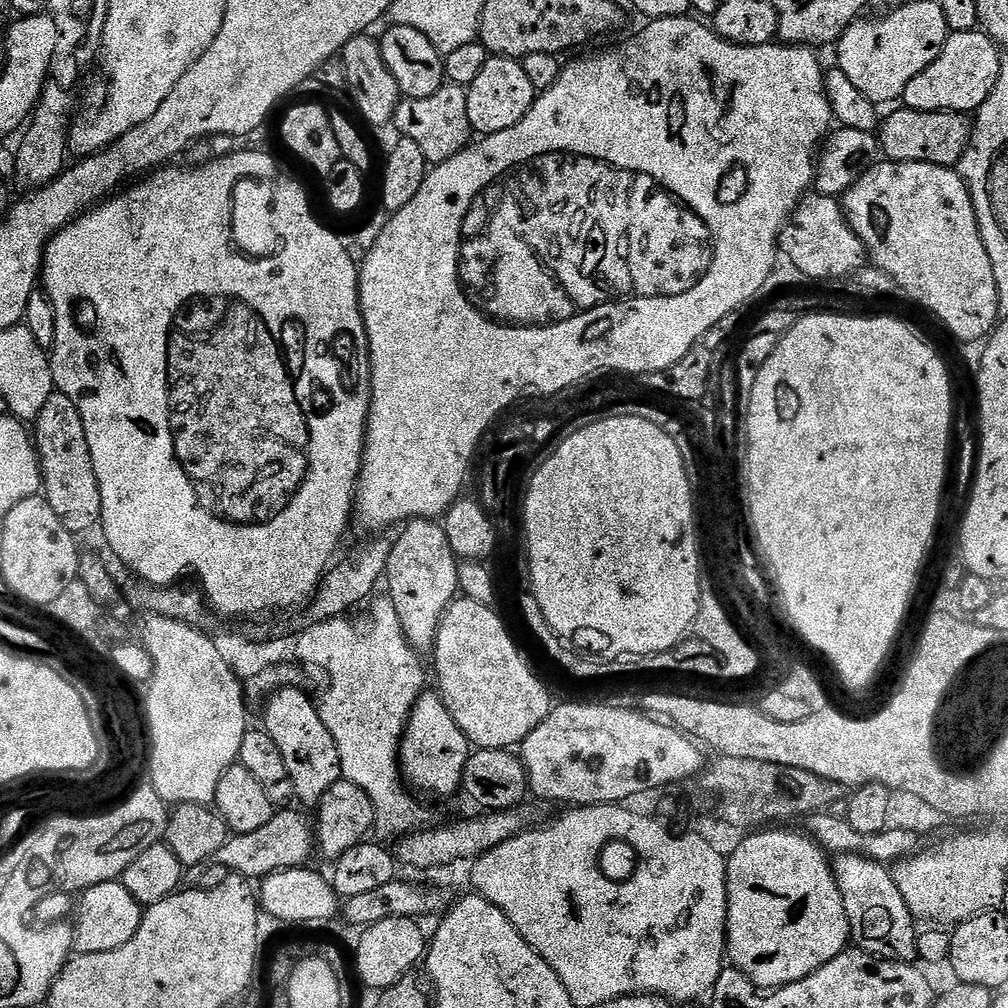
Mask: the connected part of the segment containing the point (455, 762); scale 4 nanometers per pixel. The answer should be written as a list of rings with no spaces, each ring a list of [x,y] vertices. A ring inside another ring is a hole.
[[[425,690],[416,699],[408,725],[404,728],[404,736],[400,739],[400,771],[403,779],[417,793],[420,791],[428,796],[452,796],[461,791],[469,755],[470,745],[466,734],[462,734],[450,710],[446,710],[443,696],[439,691]]]

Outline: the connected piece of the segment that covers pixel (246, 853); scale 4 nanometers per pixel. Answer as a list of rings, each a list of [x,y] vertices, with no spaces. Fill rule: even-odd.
[[[291,809],[277,811],[270,822],[253,833],[229,837],[222,850],[212,856],[211,863],[224,865],[229,872],[251,880],[261,880],[282,869],[303,867],[315,849],[315,833],[308,823]]]

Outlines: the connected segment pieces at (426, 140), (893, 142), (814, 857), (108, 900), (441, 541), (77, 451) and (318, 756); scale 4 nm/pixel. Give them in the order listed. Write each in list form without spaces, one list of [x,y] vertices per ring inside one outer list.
[[[445,82],[430,98],[401,99],[394,128],[405,140],[415,142],[428,159],[429,165],[435,166],[454,158],[454,154],[468,147],[474,133],[470,126],[470,114],[466,114],[467,88]]]
[[[897,107],[897,112],[892,112],[888,117],[881,119],[878,124],[878,148],[884,152],[893,164],[902,162],[922,162],[950,168],[959,165],[964,151],[968,148],[968,140],[972,137],[972,124],[969,117],[963,112],[923,112],[913,108]]]
[[[782,826],[756,830],[736,849],[728,861],[728,950],[727,959],[761,990],[785,988],[817,972],[849,947],[846,906],[832,873],[829,853],[807,835],[786,832]]]
[[[107,880],[86,888],[79,893],[78,900],[80,905],[76,908],[72,942],[79,955],[106,954],[110,950],[118,950],[118,946],[126,946],[126,942],[138,934],[144,908],[120,880]]]
[[[409,520],[399,532],[400,537],[392,540],[386,594],[394,602],[394,610],[398,610],[398,622],[402,622],[410,646],[415,652],[427,654],[435,649],[442,618],[460,591],[460,564],[443,527],[436,520]]]
[[[55,391],[46,406],[42,406],[42,414],[38,414],[34,422],[34,443],[40,457],[42,495],[50,502],[54,514],[58,514],[62,526],[74,534],[88,532],[92,527],[95,529],[102,514],[102,494],[94,474],[82,414],[78,414],[78,406],[74,406],[66,394]]]
[[[289,686],[287,688],[277,688],[275,692],[267,697],[268,705],[264,708],[263,731],[274,738],[274,743],[278,745],[278,751],[282,753],[282,759],[286,762],[286,770],[290,770],[290,782],[294,782],[296,800],[299,803],[319,806],[326,790],[334,786],[342,779],[342,762],[338,758],[338,745],[334,743],[334,734],[326,730],[326,722],[322,722],[320,711],[316,709],[313,697],[307,696],[303,692],[303,687]]]

